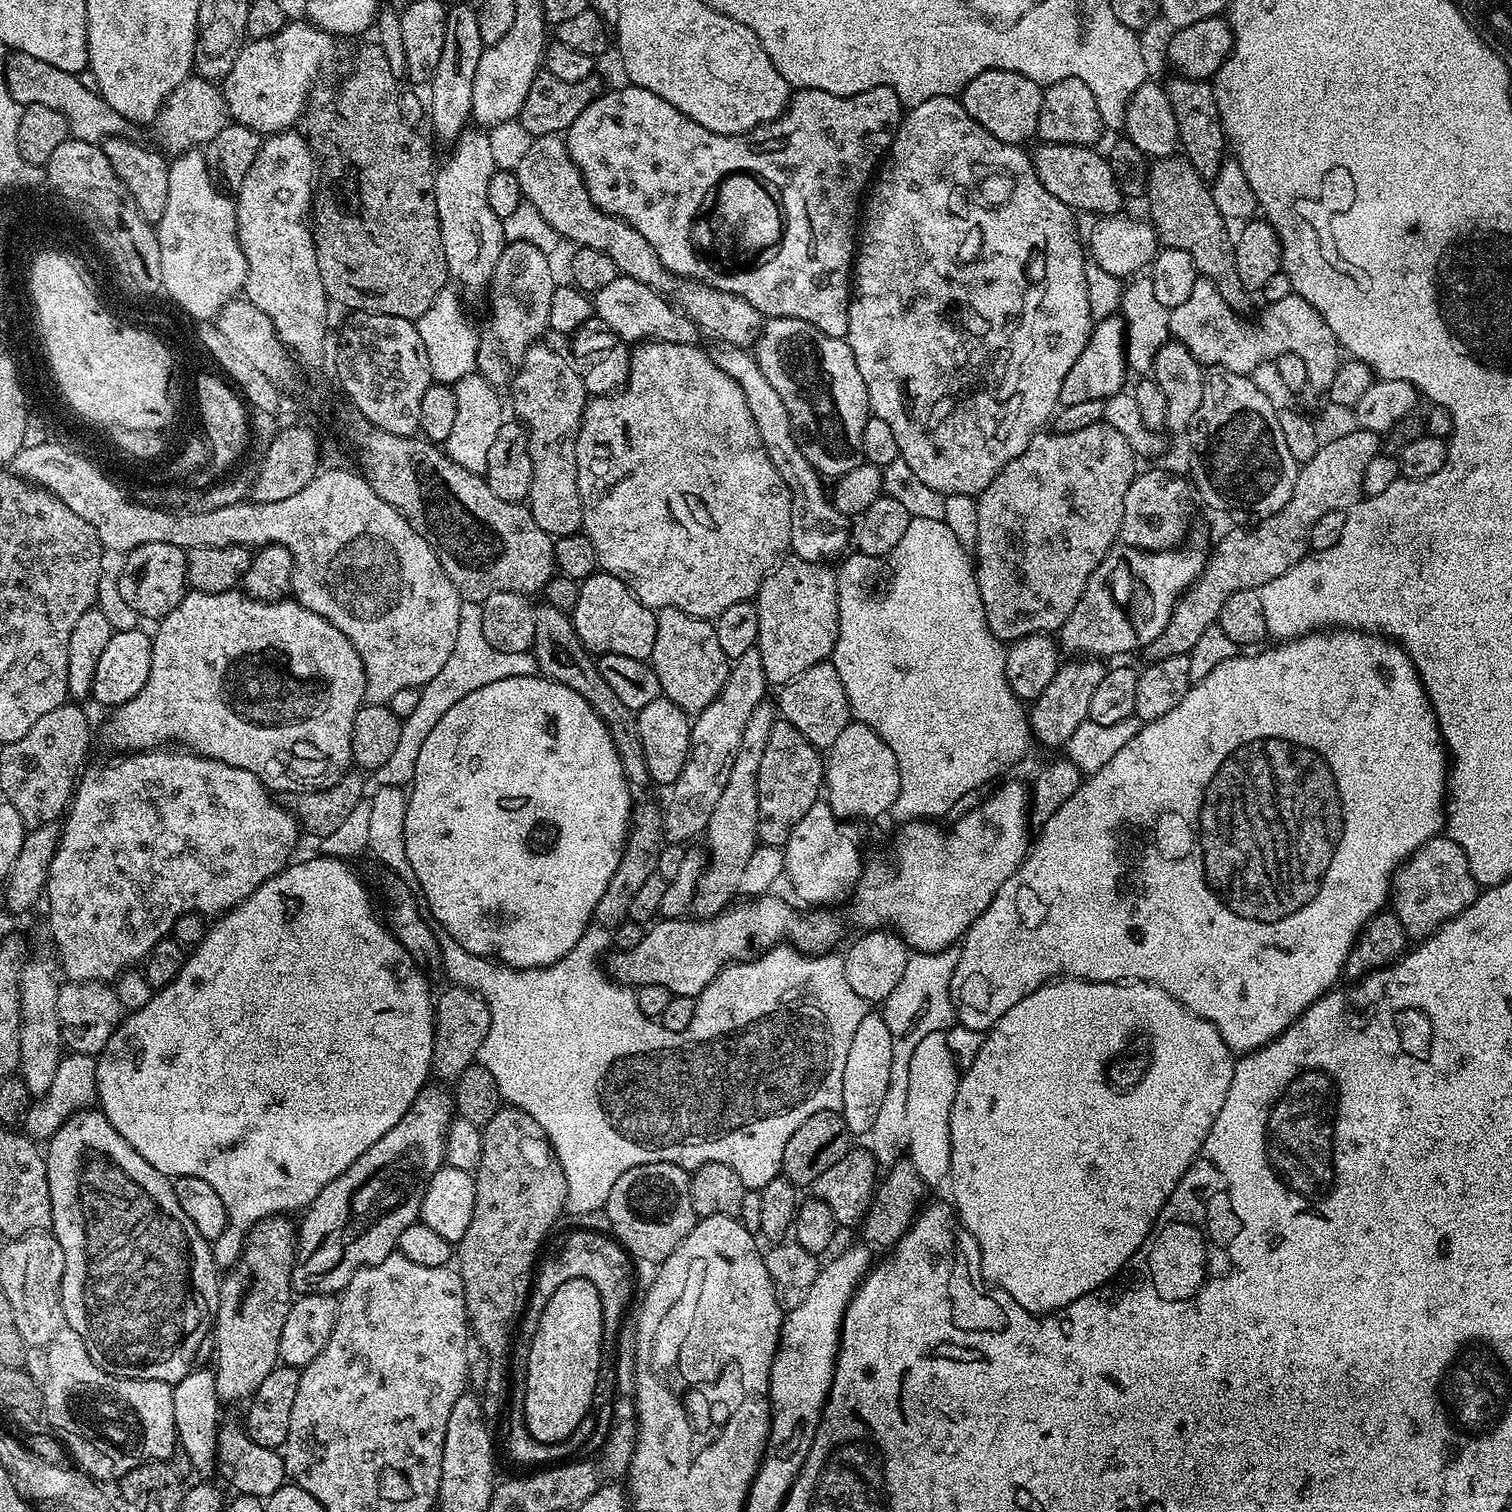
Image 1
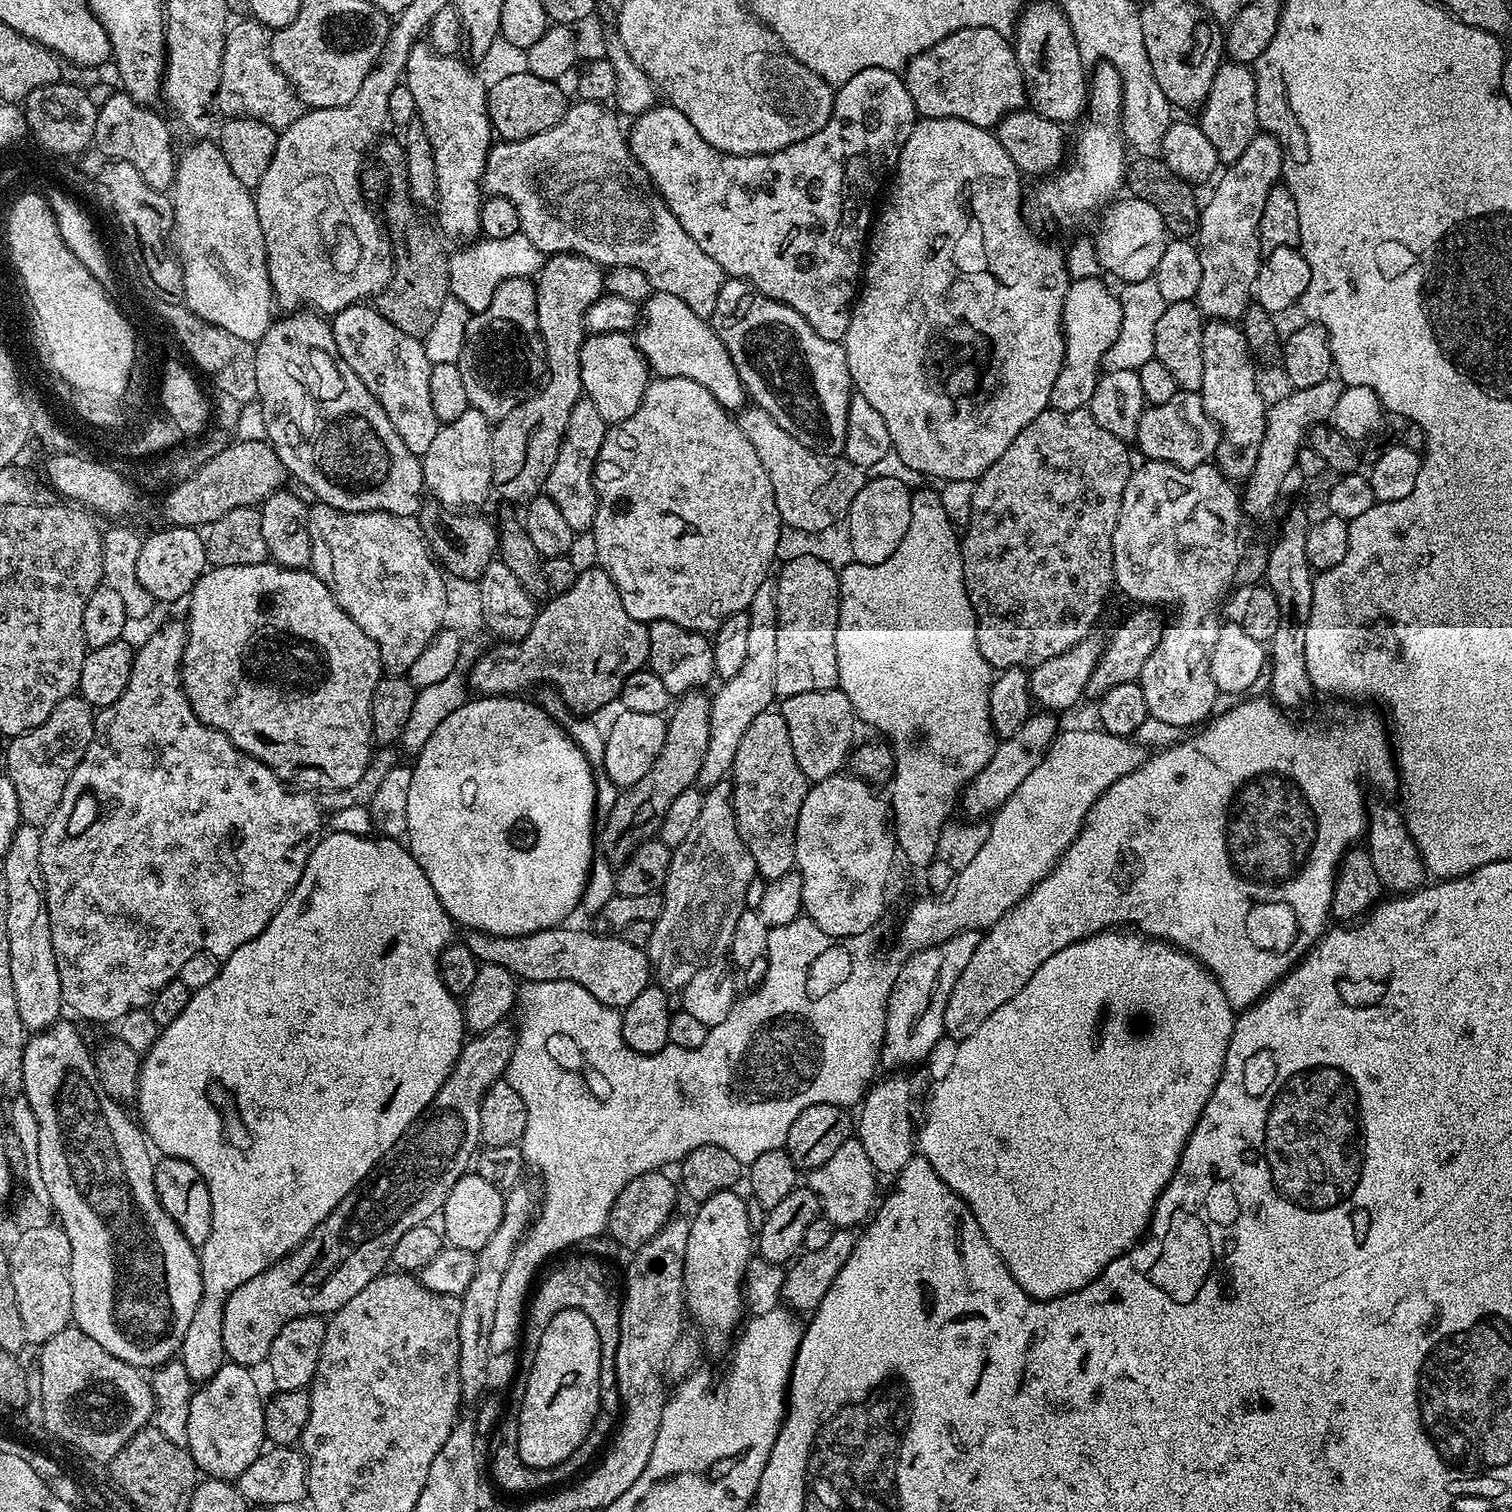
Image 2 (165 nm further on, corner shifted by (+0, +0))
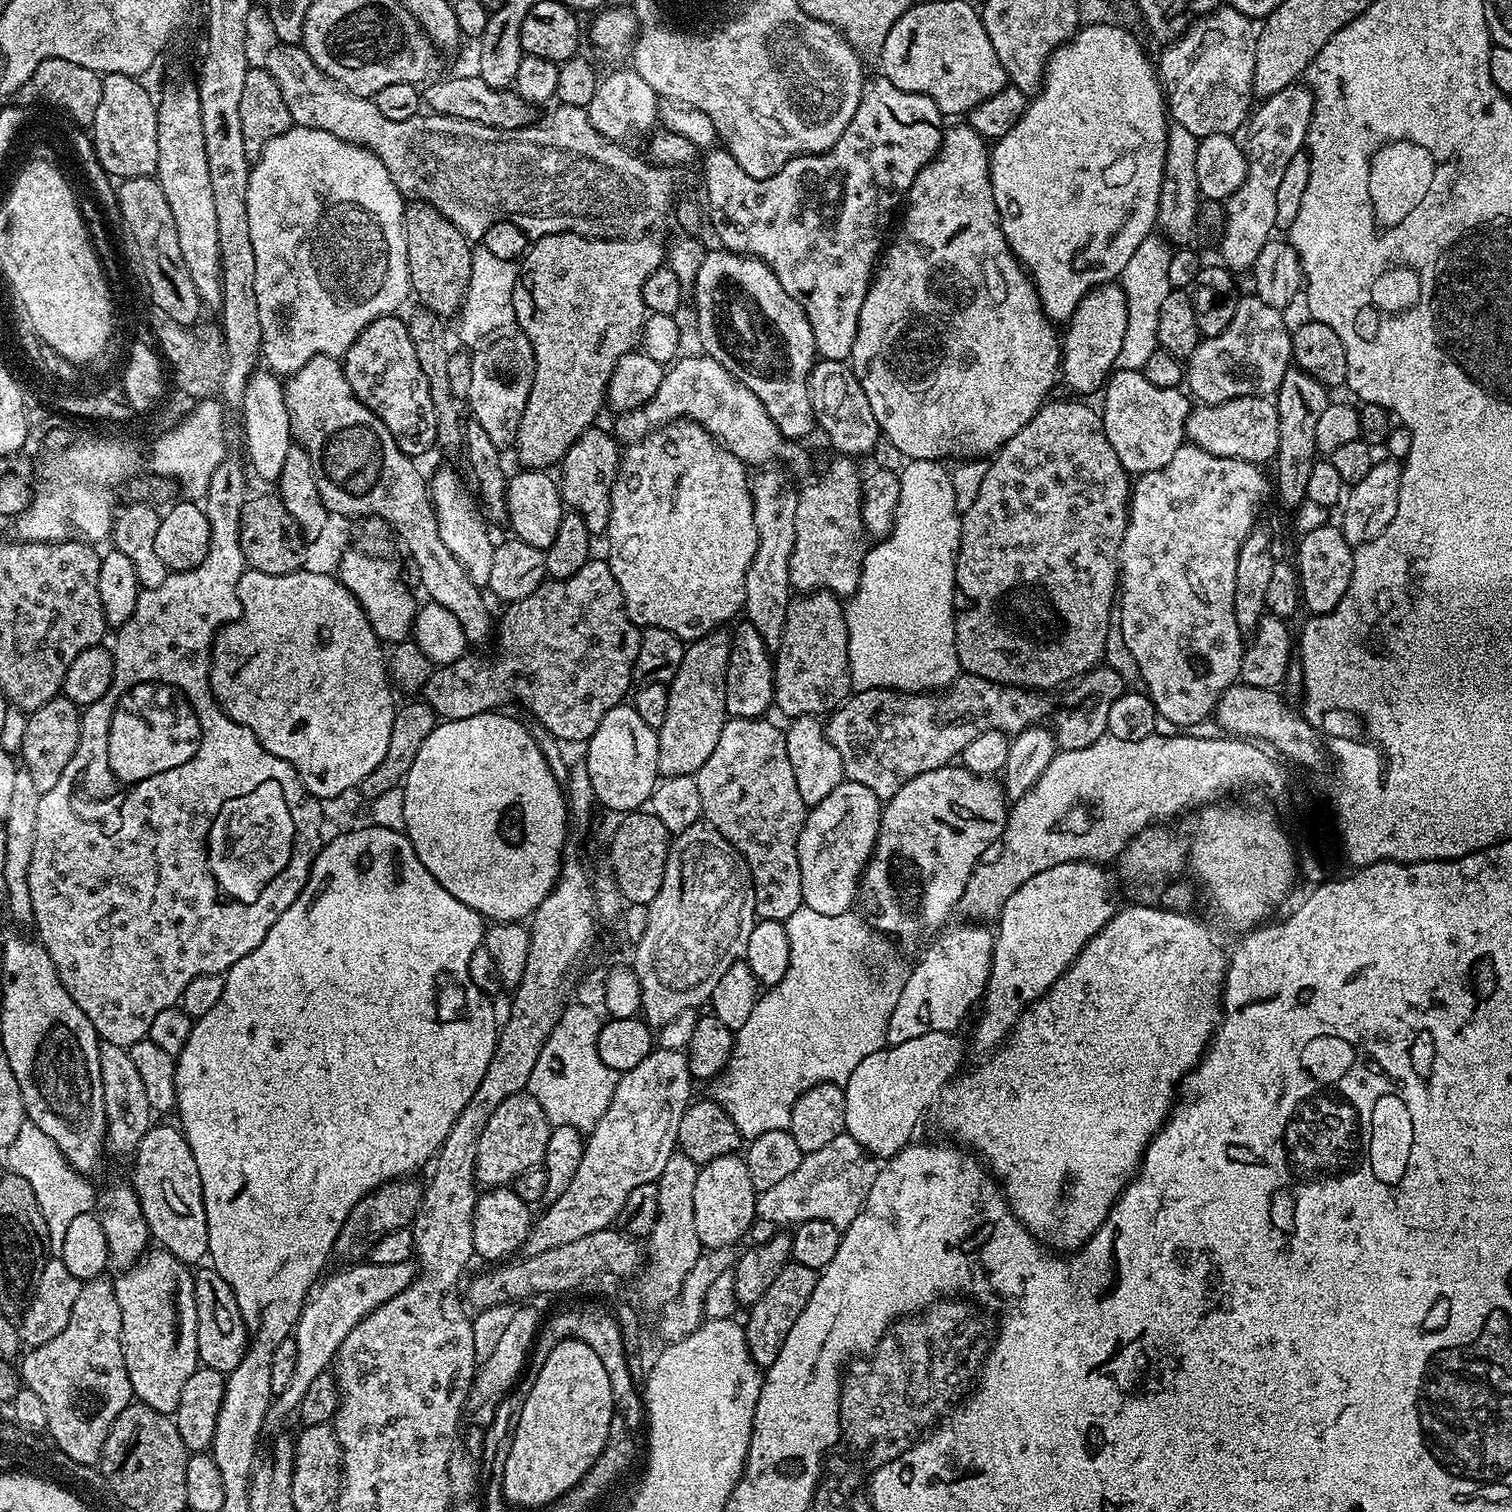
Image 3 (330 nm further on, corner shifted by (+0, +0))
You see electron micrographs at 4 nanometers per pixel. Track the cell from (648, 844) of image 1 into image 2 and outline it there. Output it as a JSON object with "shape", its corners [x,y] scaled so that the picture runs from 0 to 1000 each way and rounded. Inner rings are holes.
{"shape":[[[458,456],[452,458],[446,464],[446,468],[441,474],[440,491],[438,493],[435,501],[433,501],[433,507],[430,507],[430,509],[427,509],[426,514],[422,515],[422,517],[419,517],[419,520],[412,522],[409,524],[406,530],[406,536],[403,536],[403,538],[399,540],[399,551],[397,553],[396,551],[396,558],[396,560],[397,558],[399,560],[397,561],[398,565],[406,573],[413,571],[419,565],[419,562],[422,562],[422,560],[432,555],[435,552],[440,536],[443,536],[443,530],[446,530],[446,528],[448,528],[448,525],[451,525],[451,522],[460,519],[462,509],[464,509],[464,501],[467,501],[467,491],[470,491],[470,467],[471,464],[468,460],[466,461],[466,459],[465,457]]]}

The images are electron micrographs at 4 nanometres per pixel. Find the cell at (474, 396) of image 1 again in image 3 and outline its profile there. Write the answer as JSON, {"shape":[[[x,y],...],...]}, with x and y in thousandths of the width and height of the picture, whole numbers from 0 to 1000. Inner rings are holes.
{"shape":[[[291,310],[284,315],[284,331],[288,338],[290,353],[292,353],[292,358],[300,369],[303,369],[306,377],[308,377],[308,382],[313,385],[318,390],[322,390],[324,385],[324,376],[327,372],[328,360],[323,353],[323,347],[319,341],[318,337],[310,328],[309,323],[304,318],[304,315],[299,310]],[[312,329],[312,331],[312,331]],[[321,347],[321,347],[320,347]],[[323,349],[323,349],[322,349]]]}

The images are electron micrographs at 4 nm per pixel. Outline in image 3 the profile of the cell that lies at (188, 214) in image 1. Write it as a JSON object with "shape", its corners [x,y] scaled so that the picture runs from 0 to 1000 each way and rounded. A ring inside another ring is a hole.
{"shape":[[[170,245],[164,252],[160,265],[161,270],[161,291],[164,293],[164,303],[167,306],[167,310],[175,317],[185,318],[187,308],[189,306],[189,300],[194,290],[192,274],[188,263],[188,254],[179,245]]]}

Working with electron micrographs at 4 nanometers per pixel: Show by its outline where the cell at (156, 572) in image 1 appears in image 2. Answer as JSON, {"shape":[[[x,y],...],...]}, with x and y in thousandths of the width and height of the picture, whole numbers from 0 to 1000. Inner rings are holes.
{"shape":[[[108,348],[106,352],[101,352],[94,356],[94,364],[91,364],[91,385],[104,398],[108,397],[119,397],[126,392],[138,375],[135,363],[135,354],[129,349],[117,349]]]}

